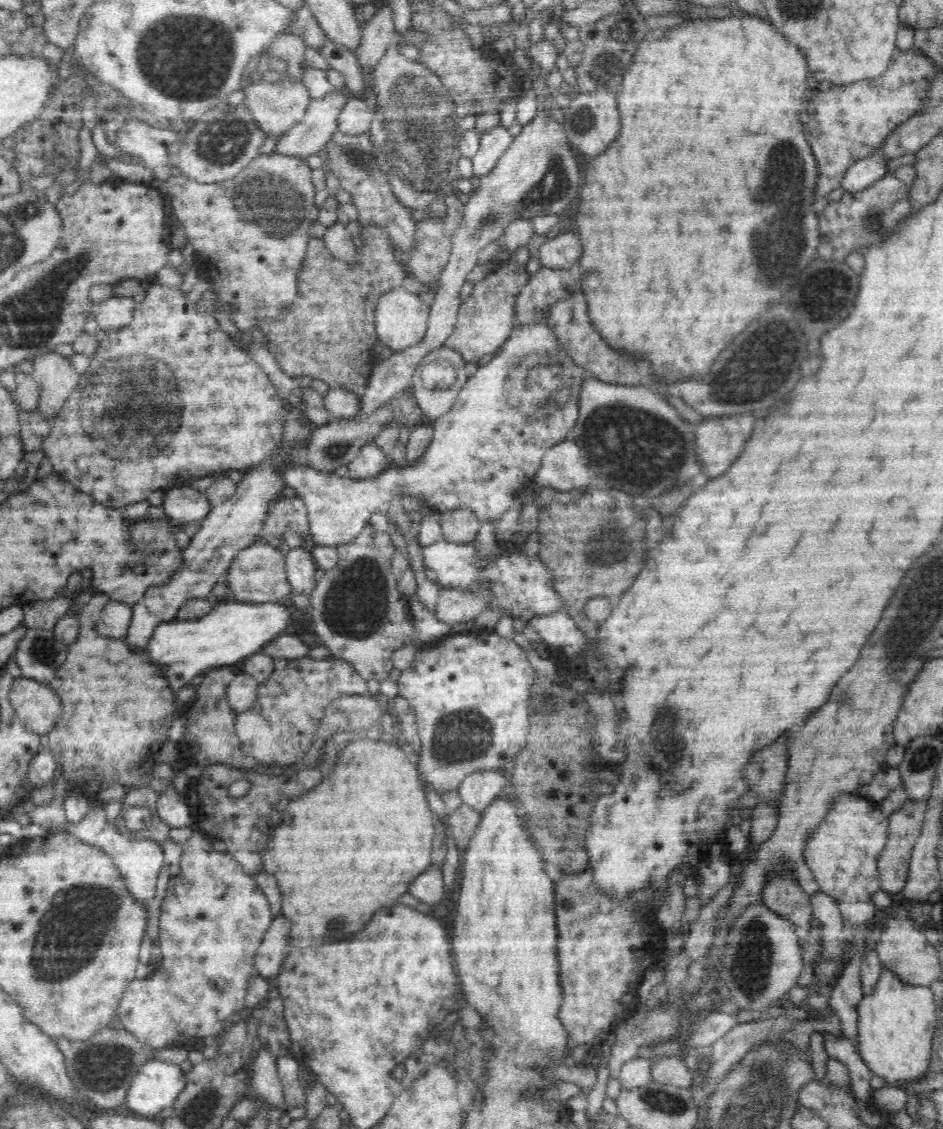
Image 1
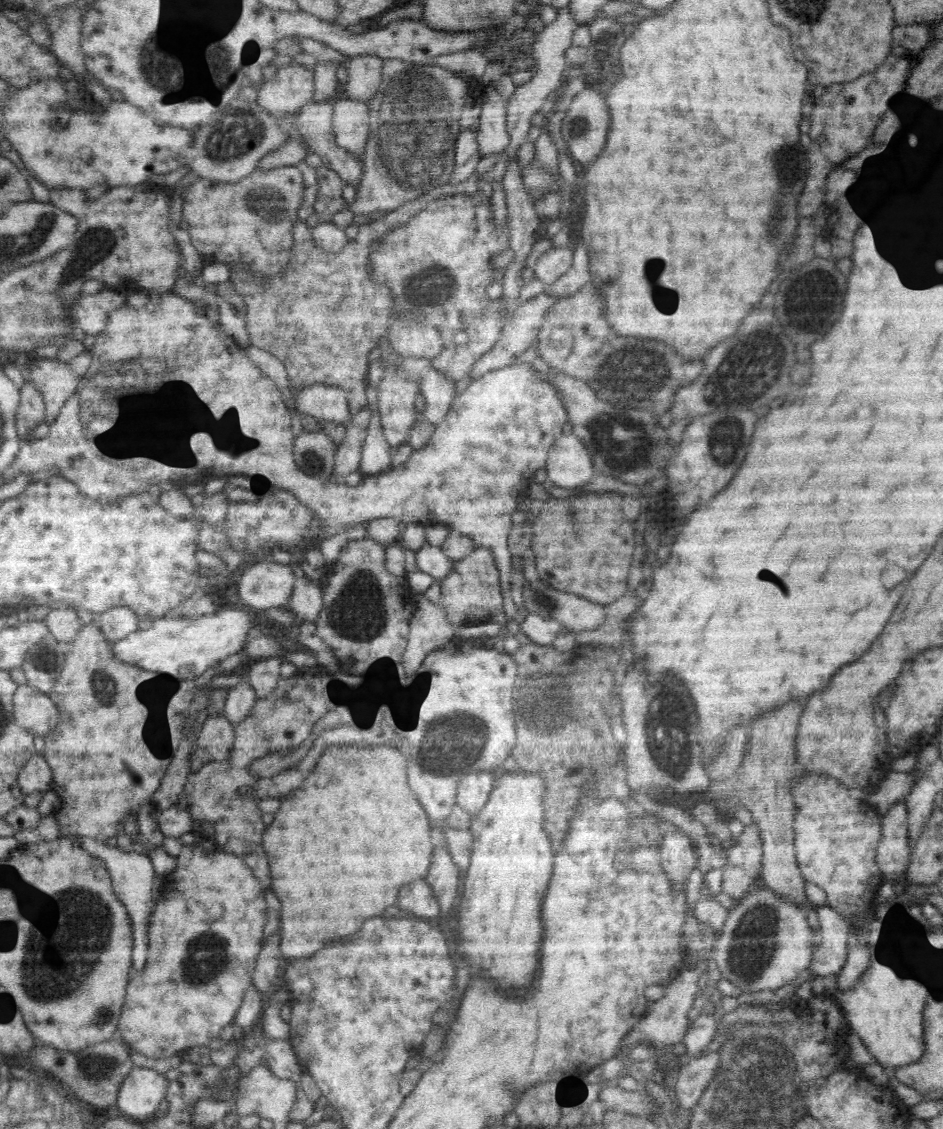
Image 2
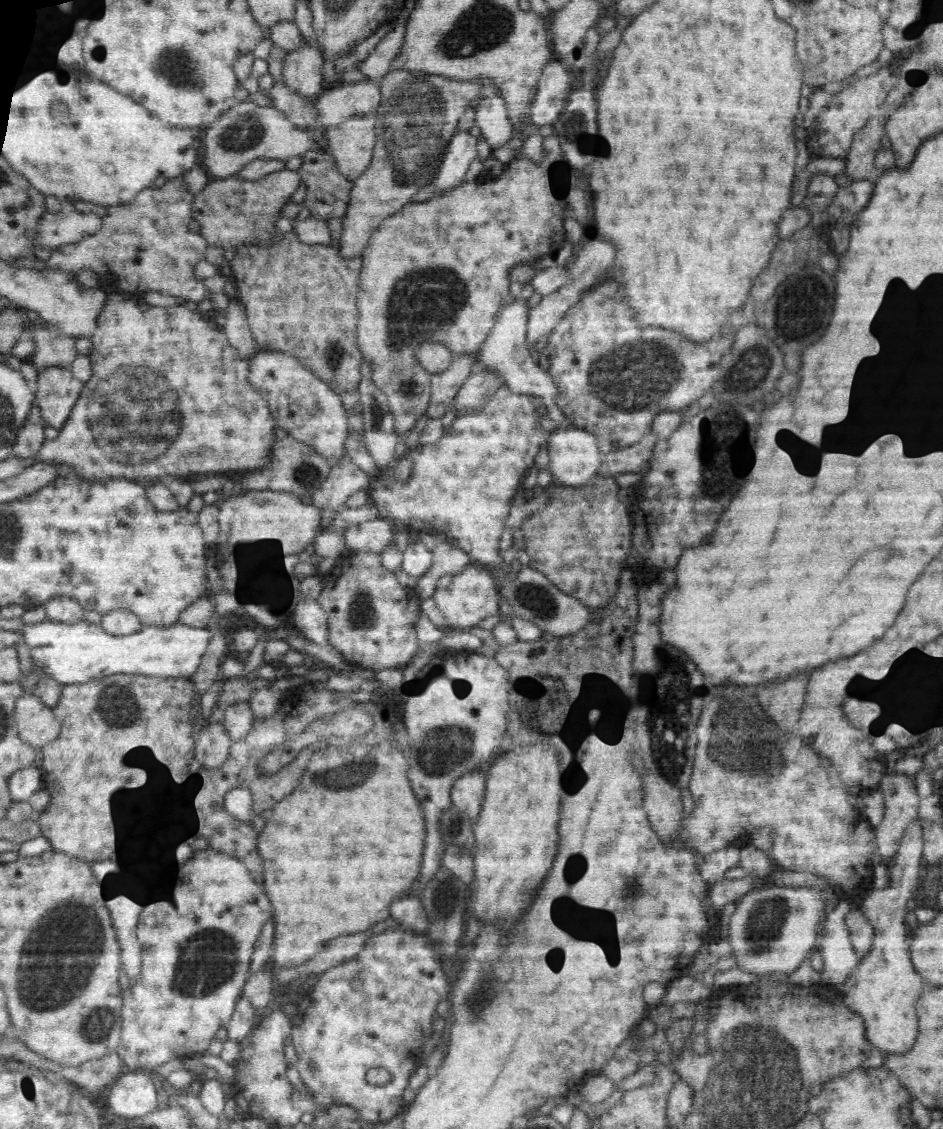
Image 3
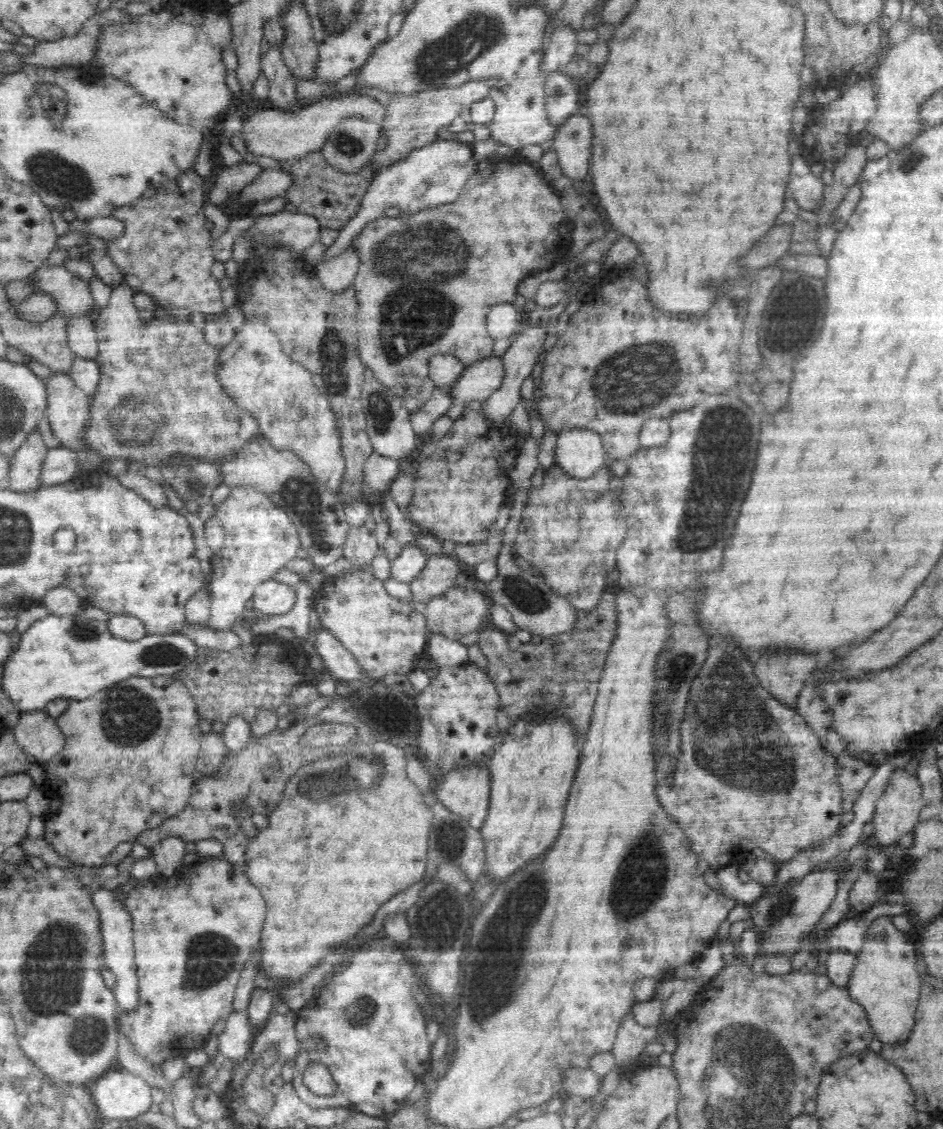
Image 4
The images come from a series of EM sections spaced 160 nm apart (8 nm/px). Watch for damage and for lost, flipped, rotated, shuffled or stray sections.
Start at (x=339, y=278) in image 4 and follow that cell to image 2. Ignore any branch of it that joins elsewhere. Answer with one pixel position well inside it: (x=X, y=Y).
(x=415, y=117)

